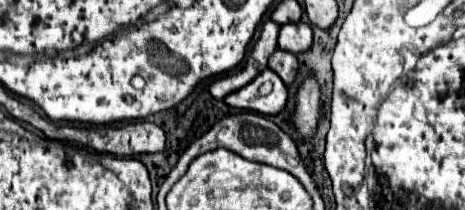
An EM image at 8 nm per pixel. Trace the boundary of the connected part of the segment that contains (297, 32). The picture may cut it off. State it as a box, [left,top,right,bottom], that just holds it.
[279,22,313,54]

